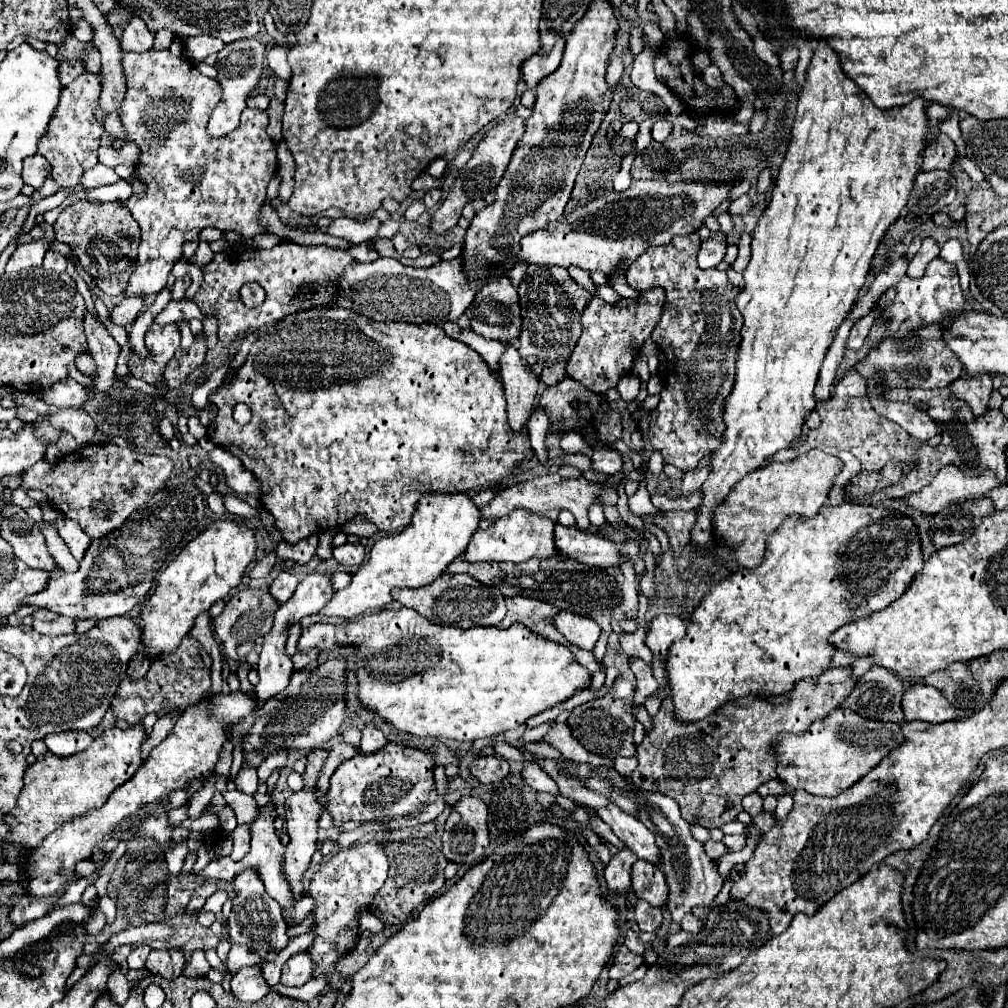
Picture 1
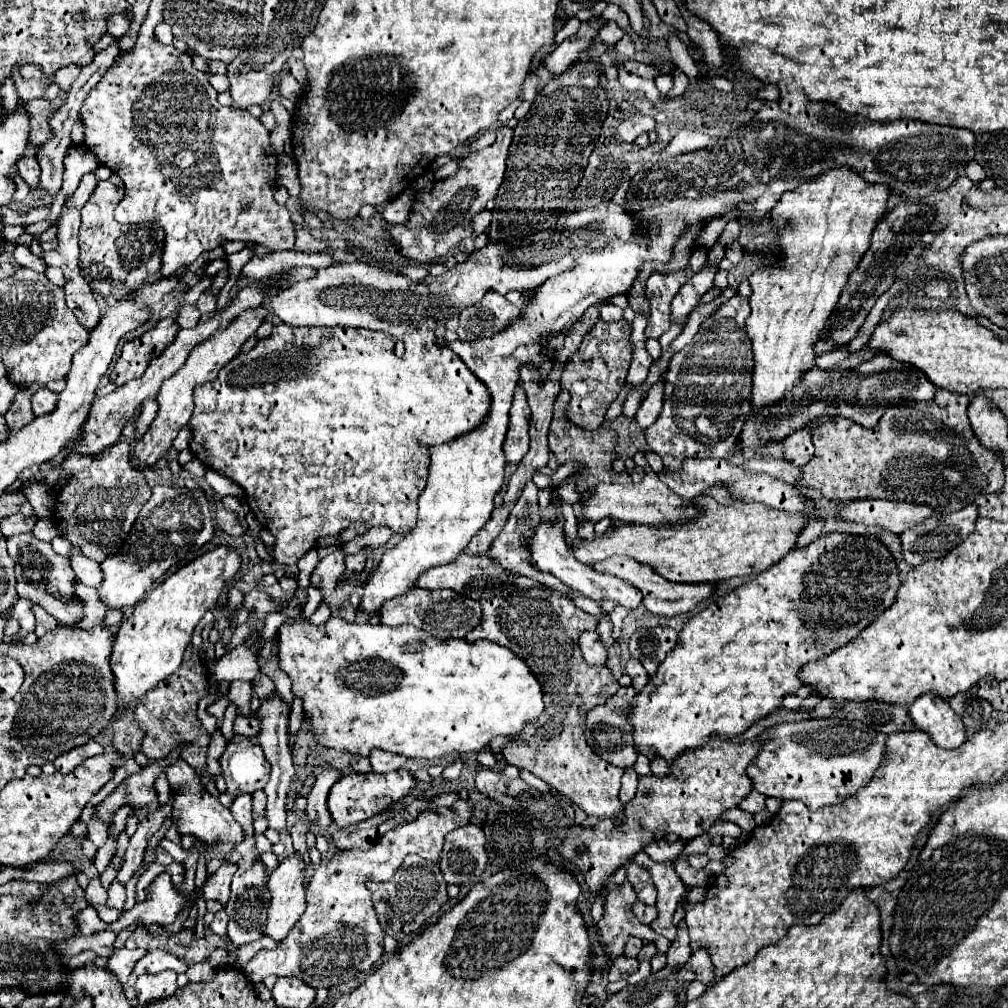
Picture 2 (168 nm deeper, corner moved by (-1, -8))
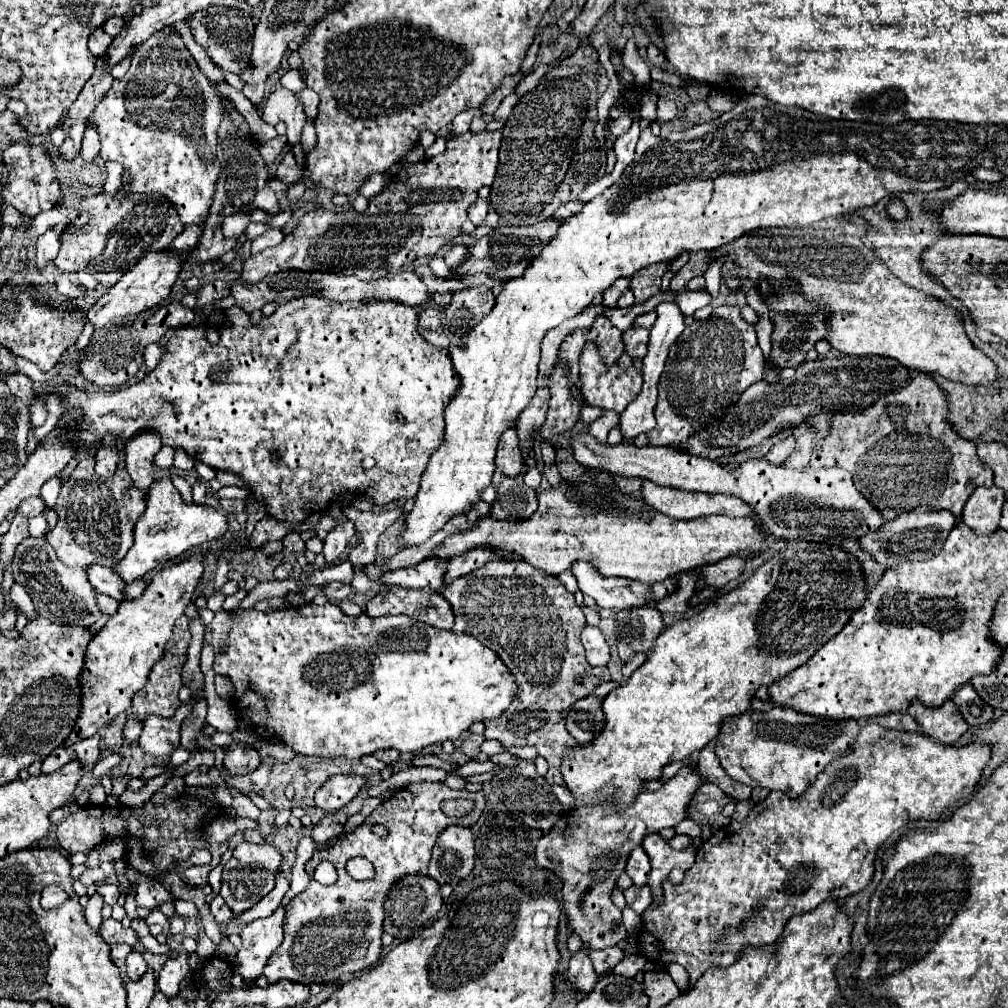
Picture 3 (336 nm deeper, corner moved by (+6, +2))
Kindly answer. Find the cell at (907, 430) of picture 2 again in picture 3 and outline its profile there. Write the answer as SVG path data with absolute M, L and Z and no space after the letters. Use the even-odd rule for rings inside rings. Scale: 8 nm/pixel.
M916 375L898 393L880 397L872 407L862 413L834 413L830 417L830 431L826 437L818 437L810 467L842 467L846 469L856 489L884 515L884 519L894 519L904 513L924 513L936 509L950 509L960 517L962 507L970 493L984 485L992 487L992 469L982 463L976 455L976 443L960 437L954 425L948 423L948 393L936 385L930 375Z

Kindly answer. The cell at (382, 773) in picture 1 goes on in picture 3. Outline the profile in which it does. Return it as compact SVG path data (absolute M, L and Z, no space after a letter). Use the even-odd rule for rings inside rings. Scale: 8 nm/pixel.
M336 773L316 791L316 805L326 813L338 811L340 807L348 805L368 781L370 779L366 775Z

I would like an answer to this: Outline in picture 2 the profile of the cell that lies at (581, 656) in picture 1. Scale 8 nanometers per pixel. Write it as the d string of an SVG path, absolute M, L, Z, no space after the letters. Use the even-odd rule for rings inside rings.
M545 587L517 589L513 593L501 593L489 599L479 599L483 621L471 635L479 635L487 641L495 641L511 649L517 657L527 661L527 667L543 685L543 701L547 709L515 735L511 743L505 743L501 755L507 763L527 769L545 783L553 785L561 795L577 803L587 815L621 819L623 809L619 801L619 787L623 769L613 767L595 755L583 735L585 713L619 691L619 683L607 667L591 667L585 663L579 649L579 635L583 631L595 631L597 619L577 609L571 599L559 591Z

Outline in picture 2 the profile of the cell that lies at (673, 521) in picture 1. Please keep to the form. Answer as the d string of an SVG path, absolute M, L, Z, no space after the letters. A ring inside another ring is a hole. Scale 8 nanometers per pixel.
M699 497L699 499L695 499L695 503L703 505L707 511L697 521L691 521L689 525L687 523L673 525L673 527L615 525L611 533L595 535L593 541L581 539L581 537L575 537L575 539L565 537L565 543L571 547L575 559L585 565L595 565L599 561L609 559L611 555L627 555L641 565L651 565L651 569L655 573L659 573L661 577L665 577L667 581L723 581L729 577L759 575L761 571L769 569L771 565L775 565L779 559L783 559L793 549L799 531L805 527L805 519L801 517L801 513L789 515L785 511L769 509L759 503L735 501L735 503L725 505L725 503L715 501L713 497Z

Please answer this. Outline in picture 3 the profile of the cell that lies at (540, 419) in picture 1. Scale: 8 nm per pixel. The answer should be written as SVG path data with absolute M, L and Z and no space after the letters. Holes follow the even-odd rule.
M576 561L576 563L572 563L570 571L572 571L572 575L576 577L578 589L580 589L584 595L592 597L600 607L604 607L604 609L614 609L614 611L620 611L620 609L626 609L626 607L638 607L638 605L644 605L644 603L650 601L650 599L660 601L662 597L670 595L670 593L678 587L678 579L676 579L676 577L666 579L666 581L660 581L660 583L640 583L640 581L632 581L632 579L604 577L604 575L600 575L600 571L596 571L596 567L592 567L592 563L588 563L588 561Z

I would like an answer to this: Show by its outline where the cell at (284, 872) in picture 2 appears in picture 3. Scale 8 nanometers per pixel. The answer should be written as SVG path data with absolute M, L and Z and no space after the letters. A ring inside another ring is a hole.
M278 907L272 915L264 919L254 919L248 925L244 925L240 933L242 949L232 961L236 971L244 977L244 981L254 983L256 977L262 975L268 955L272 955L272 951L282 943L284 919L286 907Z

